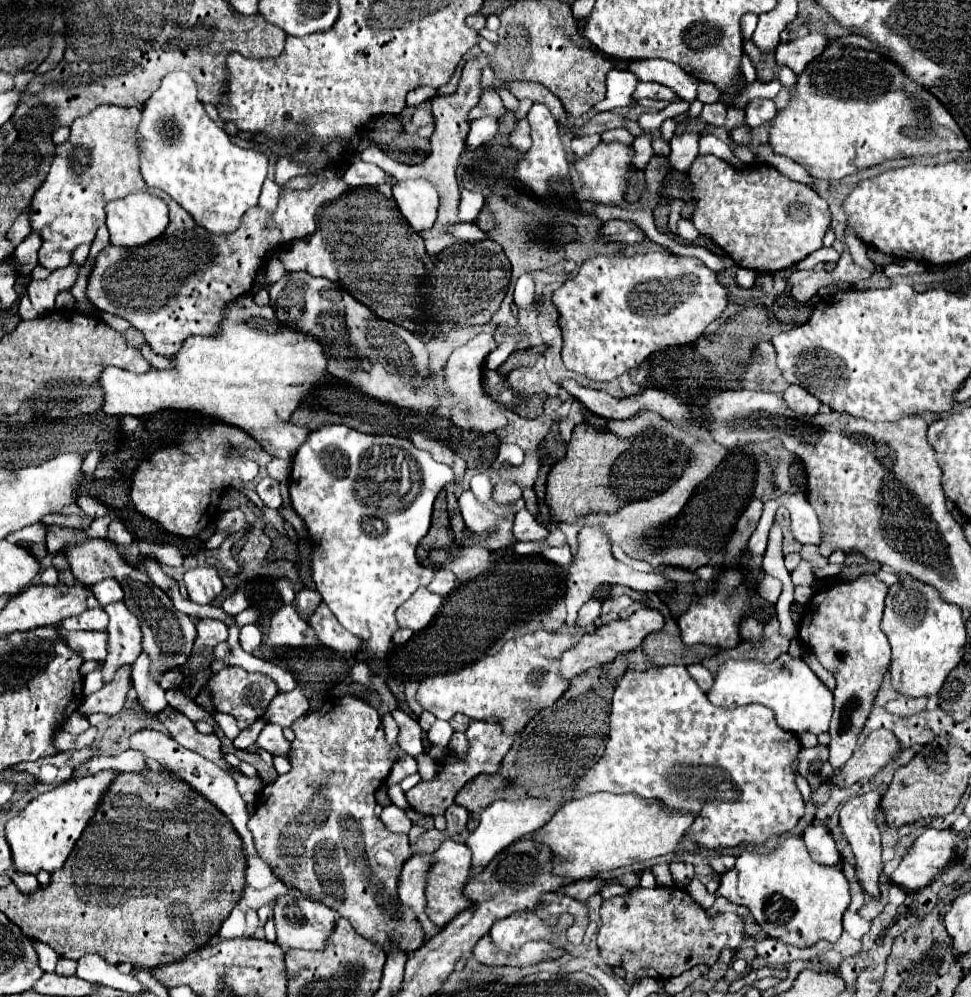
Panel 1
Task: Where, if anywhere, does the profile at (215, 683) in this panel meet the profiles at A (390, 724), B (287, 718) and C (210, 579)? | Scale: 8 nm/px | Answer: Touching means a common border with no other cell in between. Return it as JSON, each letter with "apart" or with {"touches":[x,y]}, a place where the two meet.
{"A":"apart","B":{"touches":[269,704]},"C":"apart"}

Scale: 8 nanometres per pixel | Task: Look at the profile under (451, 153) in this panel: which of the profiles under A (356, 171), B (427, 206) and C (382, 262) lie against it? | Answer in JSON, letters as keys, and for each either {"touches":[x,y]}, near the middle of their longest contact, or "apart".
{"A":{"touches":[376,165]},"B":{"touches":[438,194]},"C":{"touches":[423,243]}}

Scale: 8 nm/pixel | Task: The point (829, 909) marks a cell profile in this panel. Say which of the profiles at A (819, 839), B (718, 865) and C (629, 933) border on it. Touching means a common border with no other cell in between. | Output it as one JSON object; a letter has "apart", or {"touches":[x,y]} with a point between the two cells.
{"A":{"touches":[812,857]},"B":{"touches":[728,869]},"C":{"touches":[693,899]}}

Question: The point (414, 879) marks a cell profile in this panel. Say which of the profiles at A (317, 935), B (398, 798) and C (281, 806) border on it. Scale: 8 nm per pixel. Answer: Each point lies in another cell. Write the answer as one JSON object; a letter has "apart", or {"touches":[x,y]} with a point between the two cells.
{"A":"apart","B":"apart","C":{"touches":[397,883]}}

